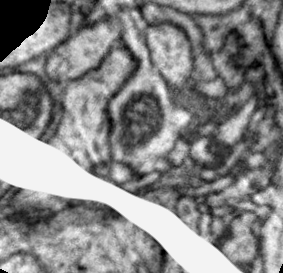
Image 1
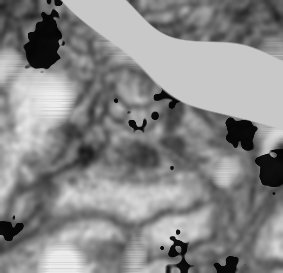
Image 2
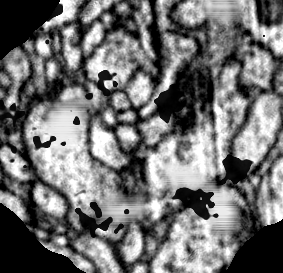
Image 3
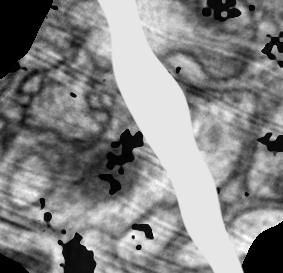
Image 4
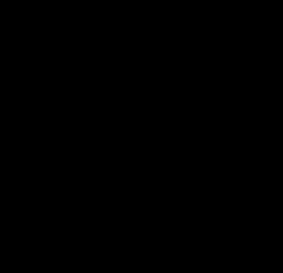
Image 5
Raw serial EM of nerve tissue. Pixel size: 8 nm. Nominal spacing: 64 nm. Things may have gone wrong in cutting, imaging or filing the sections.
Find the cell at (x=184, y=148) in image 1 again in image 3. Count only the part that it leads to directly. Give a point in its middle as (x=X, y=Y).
(x=119, y=100)

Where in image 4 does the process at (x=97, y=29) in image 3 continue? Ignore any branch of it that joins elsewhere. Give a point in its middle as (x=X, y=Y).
(x=32, y=85)

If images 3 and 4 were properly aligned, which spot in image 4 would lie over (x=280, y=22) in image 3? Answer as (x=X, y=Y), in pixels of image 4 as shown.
(x=52, y=270)

